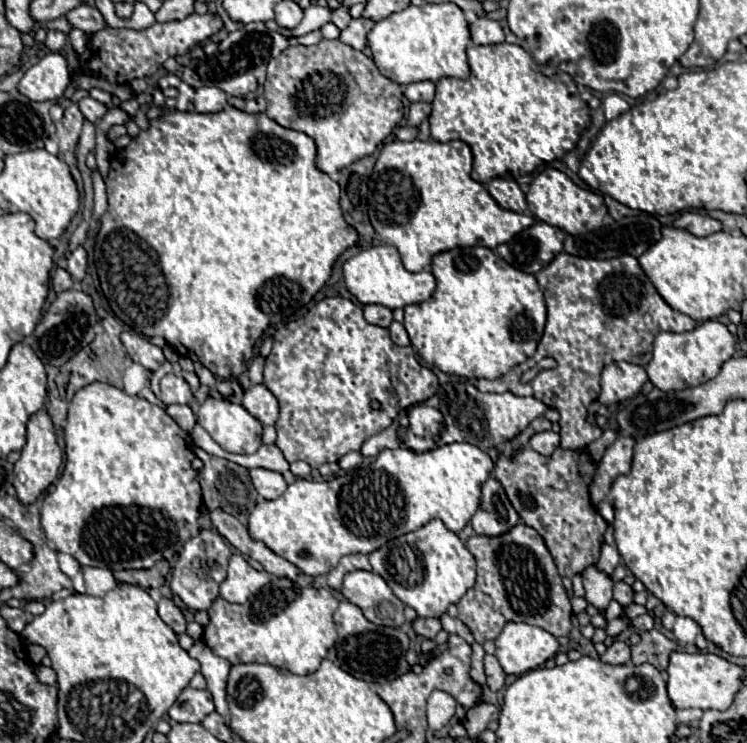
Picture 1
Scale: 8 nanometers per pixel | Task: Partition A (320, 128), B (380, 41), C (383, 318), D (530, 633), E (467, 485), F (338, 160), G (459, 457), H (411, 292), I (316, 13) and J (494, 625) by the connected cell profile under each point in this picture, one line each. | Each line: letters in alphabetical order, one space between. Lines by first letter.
A F
B
C
D
E G
H
I
J

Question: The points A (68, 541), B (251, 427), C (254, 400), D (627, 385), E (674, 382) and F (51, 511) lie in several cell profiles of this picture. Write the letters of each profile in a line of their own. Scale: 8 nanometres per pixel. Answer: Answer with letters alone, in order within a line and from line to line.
A F
B
C
D
E

